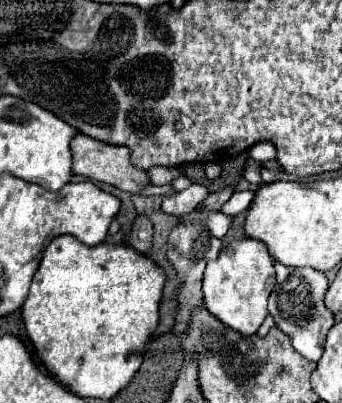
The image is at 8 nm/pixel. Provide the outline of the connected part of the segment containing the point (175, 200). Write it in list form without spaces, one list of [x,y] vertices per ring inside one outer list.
[[[191,184],[187,190],[175,192],[171,196],[163,198],[161,210],[175,216],[175,218],[183,218],[189,212],[197,210],[197,206],[209,196],[209,188],[205,184]]]

